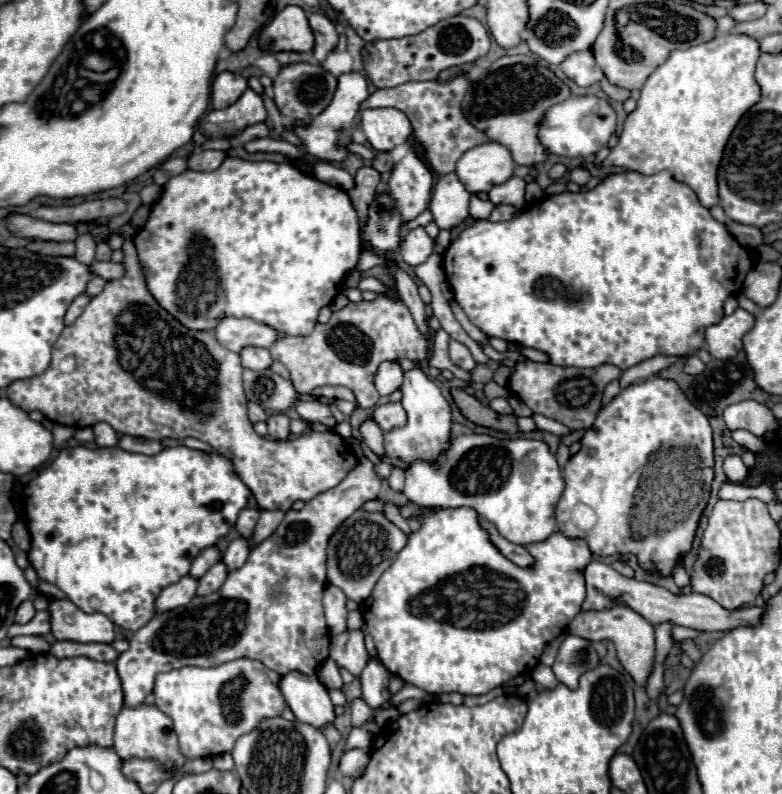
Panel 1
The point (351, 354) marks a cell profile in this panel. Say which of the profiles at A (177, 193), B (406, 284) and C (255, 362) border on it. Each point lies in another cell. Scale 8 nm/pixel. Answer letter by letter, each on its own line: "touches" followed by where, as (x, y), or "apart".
A: touches (299, 336)
B: touches (414, 322)
C: touches (270, 355)

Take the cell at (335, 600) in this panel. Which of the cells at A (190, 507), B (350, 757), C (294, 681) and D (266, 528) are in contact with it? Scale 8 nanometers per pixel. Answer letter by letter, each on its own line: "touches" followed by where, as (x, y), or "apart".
A: apart
B: apart
C: apart
D: apart

